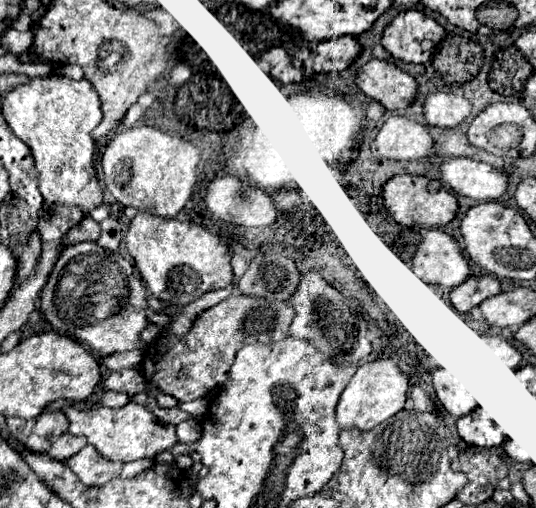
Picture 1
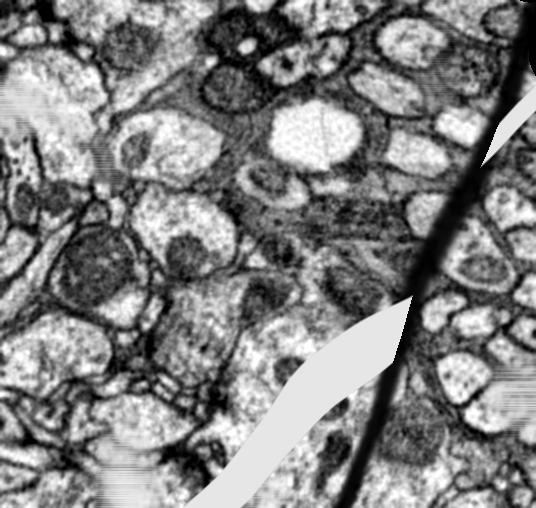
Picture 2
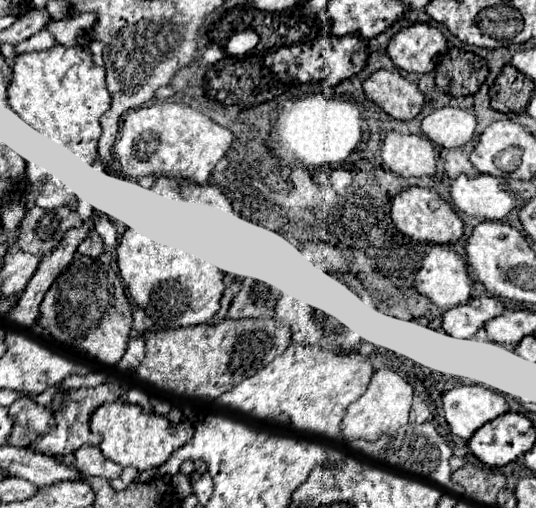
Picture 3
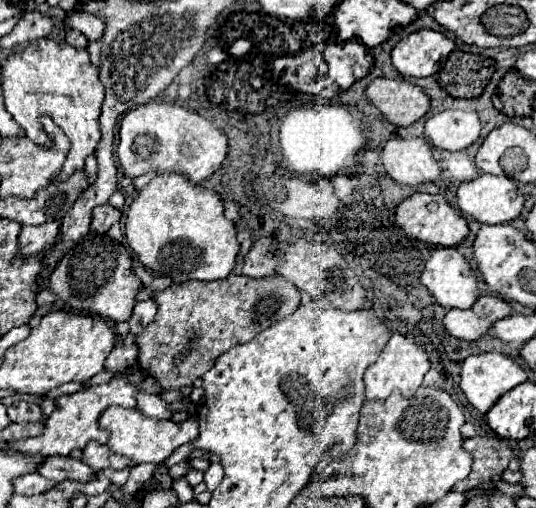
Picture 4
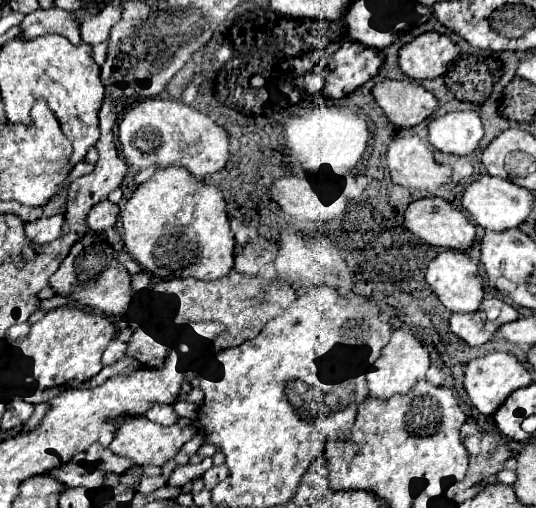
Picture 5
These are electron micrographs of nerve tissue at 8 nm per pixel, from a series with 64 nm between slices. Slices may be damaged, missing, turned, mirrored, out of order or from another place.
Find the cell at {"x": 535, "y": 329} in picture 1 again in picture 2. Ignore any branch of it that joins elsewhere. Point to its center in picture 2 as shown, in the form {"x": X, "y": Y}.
{"x": 502, "y": 348}

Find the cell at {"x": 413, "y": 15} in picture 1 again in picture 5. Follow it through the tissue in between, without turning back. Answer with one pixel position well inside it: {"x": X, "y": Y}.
{"x": 431, "y": 55}

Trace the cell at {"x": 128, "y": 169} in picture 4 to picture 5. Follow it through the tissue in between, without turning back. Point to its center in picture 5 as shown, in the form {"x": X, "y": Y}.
{"x": 158, "y": 131}

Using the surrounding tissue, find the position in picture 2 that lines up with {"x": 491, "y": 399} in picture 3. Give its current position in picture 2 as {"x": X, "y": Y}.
{"x": 485, "y": 366}

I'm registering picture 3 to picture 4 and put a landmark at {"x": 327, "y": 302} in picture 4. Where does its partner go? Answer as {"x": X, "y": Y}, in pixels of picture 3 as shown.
{"x": 314, "y": 333}

